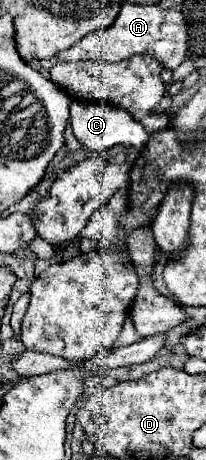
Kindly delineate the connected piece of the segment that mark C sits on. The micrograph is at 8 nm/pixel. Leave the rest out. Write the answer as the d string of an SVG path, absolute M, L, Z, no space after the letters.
M72 102L70 106L70 124L74 130L74 136L78 138L78 142L92 150L92 152L108 152L112 146L116 144L130 144L138 150L142 150L148 142L148 132L142 128L142 124L138 124L130 112L126 112L124 108L114 108L112 104L82 104L82 102Z

